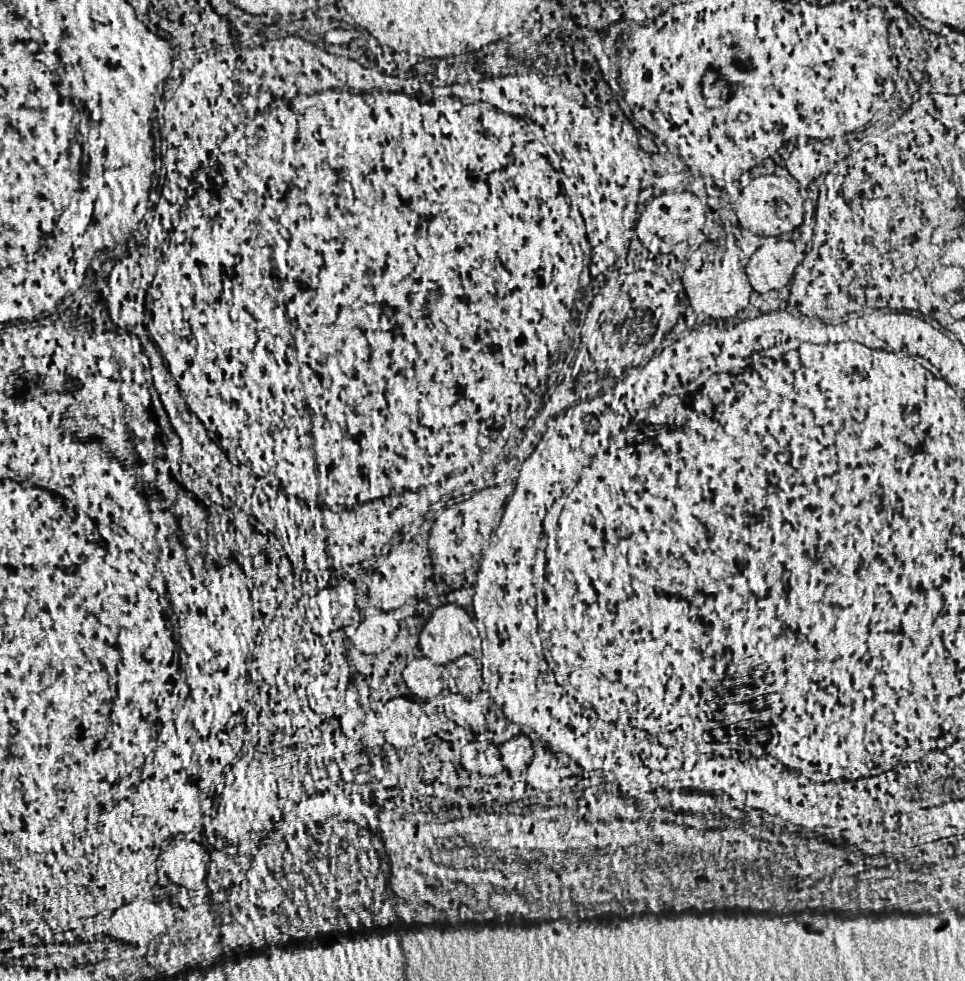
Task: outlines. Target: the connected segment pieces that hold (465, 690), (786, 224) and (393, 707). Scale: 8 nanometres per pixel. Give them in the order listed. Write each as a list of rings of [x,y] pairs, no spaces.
[[[460,656],[454,662],[448,664],[448,672],[454,680],[454,686],[458,690],[458,694],[466,696],[466,698],[474,698],[480,692],[480,684],[482,684],[482,672],[480,666],[476,664],[476,660],[472,656]]]
[[[760,174],[742,190],[734,208],[740,226],[762,236],[782,236],[792,232],[802,222],[802,198],[798,192],[798,182],[782,174]]]
[[[410,696],[388,700],[380,712],[384,740],[394,748],[410,748],[432,734],[432,722],[422,706]]]

